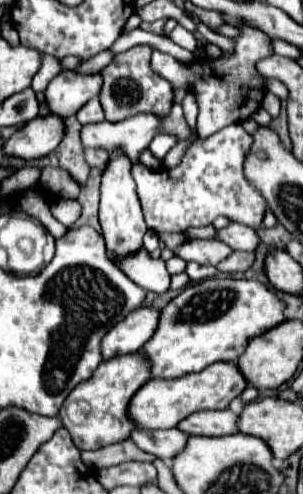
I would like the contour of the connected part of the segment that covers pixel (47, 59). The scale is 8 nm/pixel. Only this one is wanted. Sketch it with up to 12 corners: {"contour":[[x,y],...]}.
{"contour":[[41,55],[41,67],[31,87],[45,91],[47,83],[63,71],[61,61]]}

